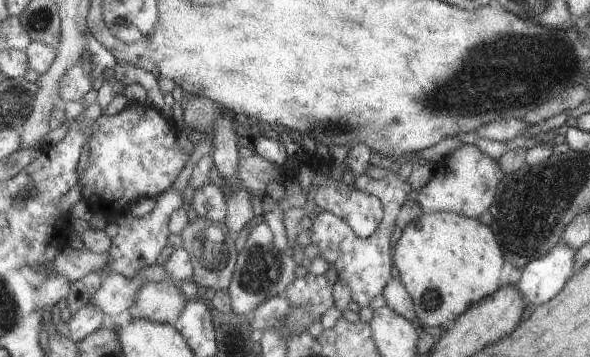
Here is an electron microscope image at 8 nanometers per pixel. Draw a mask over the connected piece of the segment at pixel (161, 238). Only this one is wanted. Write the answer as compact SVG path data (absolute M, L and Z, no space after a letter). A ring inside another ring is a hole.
M179 188L166 190L157 198L157 202L153 210L144 214L141 218L134 217L132 213L126 211L124 215L120 215L117 221L118 233L113 239L113 244L108 252L110 252L111 260L104 269L104 276L112 274L122 274L128 277L137 276L144 268L153 266L162 249L168 245L168 237L171 231L169 223L172 214L184 205L184 197L182 190Z

